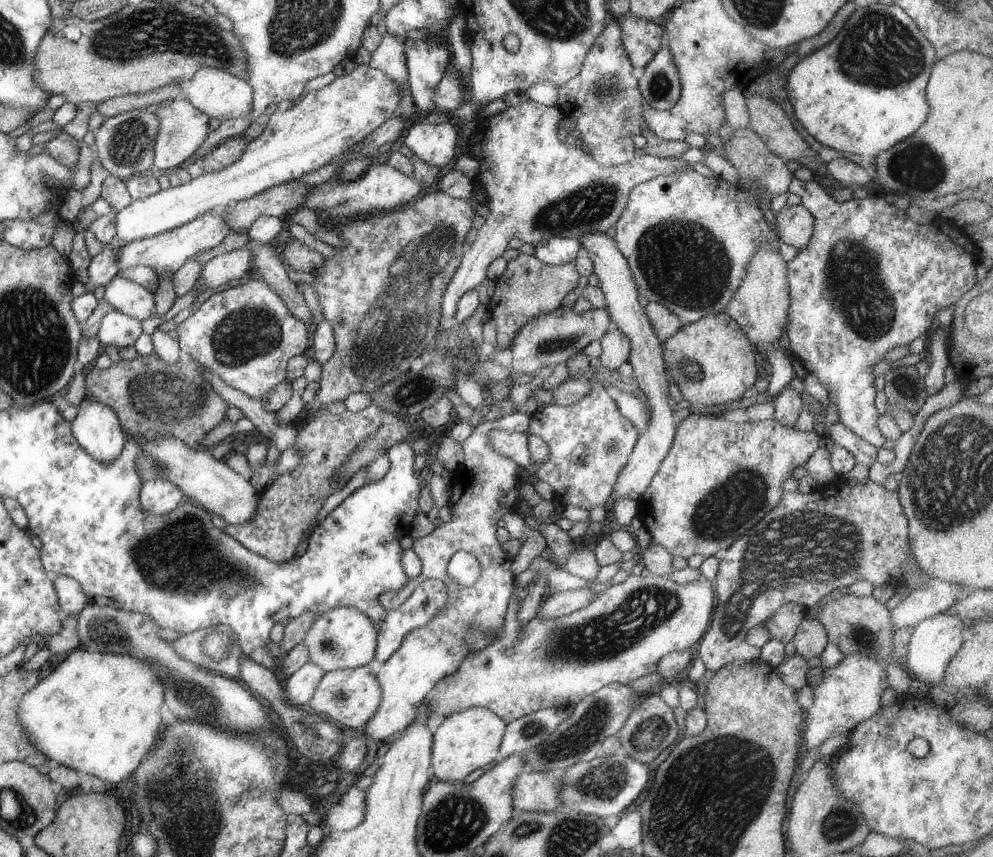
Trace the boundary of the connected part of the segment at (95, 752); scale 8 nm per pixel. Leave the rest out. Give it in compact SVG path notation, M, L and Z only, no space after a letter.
M78 647L44 680L28 691L18 710L19 723L29 740L55 765L82 771L100 778L116 788L123 778L130 776L143 762L162 730L160 708L165 694L155 669L139 658L114 653L93 653Z

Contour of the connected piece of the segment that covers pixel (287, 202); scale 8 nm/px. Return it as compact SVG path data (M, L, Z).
M289 182L263 190L252 198L237 202L234 207L219 211L232 231L248 234L249 228L260 217L276 217L292 208L303 208L301 204L311 191L302 183Z

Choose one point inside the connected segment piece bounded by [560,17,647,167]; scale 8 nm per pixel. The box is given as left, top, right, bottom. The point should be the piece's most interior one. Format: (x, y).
(613, 105)

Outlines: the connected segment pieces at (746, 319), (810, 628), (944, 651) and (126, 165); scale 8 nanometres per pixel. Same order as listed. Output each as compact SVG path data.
M765 242L748 263L747 272L724 312L728 313L755 346L756 350L768 354L779 344L789 319L789 284L787 262Z
M805 617L801 625L796 629L793 645L796 654L807 661L814 656L820 656L829 643L826 629L819 620L811 620Z
M940 613L921 620L913 628L904 667L914 679L925 682L928 686L940 683L944 679L948 663L963 647L968 628L962 618L950 613Z
M147 109L126 111L107 118L93 134L97 160L110 175L127 181L134 175L150 173L154 169L155 140L158 138L160 119Z

